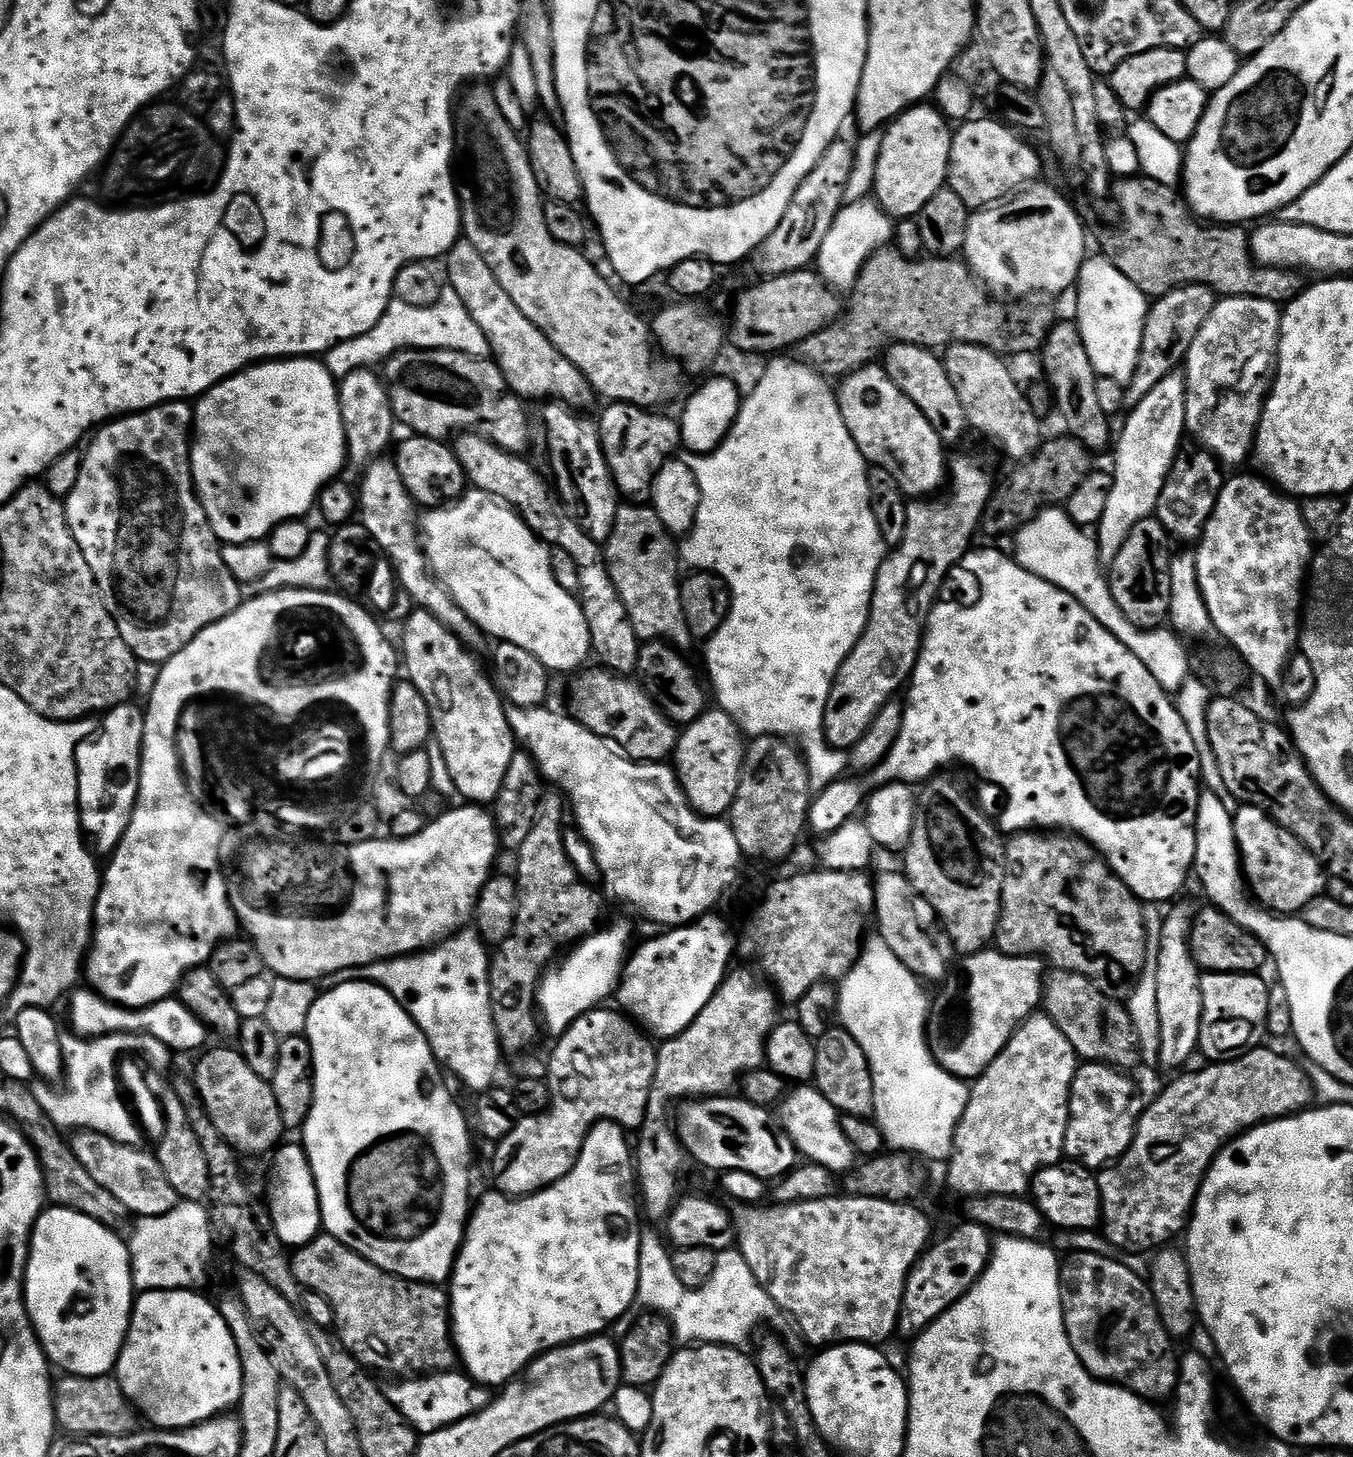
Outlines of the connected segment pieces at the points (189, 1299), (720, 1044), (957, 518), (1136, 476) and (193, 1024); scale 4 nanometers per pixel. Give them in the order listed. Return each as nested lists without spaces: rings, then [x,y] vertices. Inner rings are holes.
[[[196,1290],[179,1292],[141,1292],[132,1306],[132,1321],[124,1349],[116,1360],[114,1378],[120,1383],[124,1397],[141,1417],[149,1420],[156,1430],[193,1428],[207,1420],[235,1409],[242,1394],[242,1362],[230,1326],[222,1318],[219,1307],[211,1304]]]
[[[744,968],[729,971],[714,998],[706,1002],[702,1014],[682,1034],[659,1045],[646,1118],[638,1130],[640,1145],[634,1148],[642,1212],[647,1219],[649,1216],[652,1220],[667,1221],[681,1195],[680,1175],[684,1172],[686,1153],[673,1121],[672,1124],[668,1121],[672,1103],[731,1093],[747,1072],[765,1067],[768,1035],[778,1023],[778,996],[771,983],[753,972]]]
[[[953,455],[947,491],[935,498],[916,498],[909,503],[906,538],[885,555],[876,575],[868,628],[854,650],[850,650],[846,662],[842,662],[826,702],[824,736],[832,748],[854,747],[874,722],[878,710],[885,708],[895,697],[892,695],[912,679],[928,614],[941,595],[940,587],[948,571],[955,569],[973,547],[972,535],[981,527],[993,491],[992,476],[978,457]]]
[[[1177,370],[1162,378],[1142,402],[1131,409],[1124,429],[1119,429],[1115,441],[1116,468],[1112,472],[1112,489],[1106,502],[1106,514],[1095,525],[1094,539],[1100,550],[1100,563],[1111,566],[1122,550],[1122,542],[1130,538],[1130,530],[1138,522],[1149,519],[1158,506],[1158,498],[1172,473],[1176,456],[1186,440],[1186,394],[1188,381],[1183,371]]]
[[[80,988],[71,995],[69,1002],[71,1022],[69,1025],[74,1034],[81,1037],[93,1038],[142,1032],[158,1038],[162,1044],[177,1053],[192,1052],[205,1047],[207,1026],[176,998],[159,1000],[148,1008],[126,1009],[110,1003],[91,989]]]

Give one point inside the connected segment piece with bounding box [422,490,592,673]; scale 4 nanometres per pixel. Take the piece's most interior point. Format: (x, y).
(498, 570)

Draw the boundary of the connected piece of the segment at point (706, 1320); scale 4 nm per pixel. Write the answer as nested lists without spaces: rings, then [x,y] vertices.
[[[645,1227],[641,1231],[636,1294],[639,1303],[644,1303],[649,1313],[659,1314],[671,1323],[677,1341],[684,1340],[680,1342],[688,1346],[726,1344],[729,1348],[743,1349],[744,1343],[752,1335],[755,1337],[767,1320],[778,1316],[774,1298],[770,1298],[758,1278],[754,1278],[750,1266],[746,1266],[746,1258],[735,1247],[717,1252],[714,1278],[710,1278],[706,1286],[687,1288],[678,1282],[678,1274],[674,1274],[672,1265],[672,1252],[666,1247],[662,1236],[661,1240],[652,1228]]]

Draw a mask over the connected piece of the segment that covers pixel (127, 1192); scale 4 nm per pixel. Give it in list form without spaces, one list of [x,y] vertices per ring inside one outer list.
[[[73,1131],[70,1143],[86,1174],[90,1174],[98,1186],[106,1186],[106,1190],[110,1190],[110,1194],[114,1194],[114,1198],[118,1198],[133,1217],[161,1216],[176,1208],[178,1197],[174,1186],[170,1186],[166,1174],[162,1174],[162,1166],[151,1151],[143,1152],[143,1147],[131,1148],[114,1142],[108,1136],[89,1131]]]

